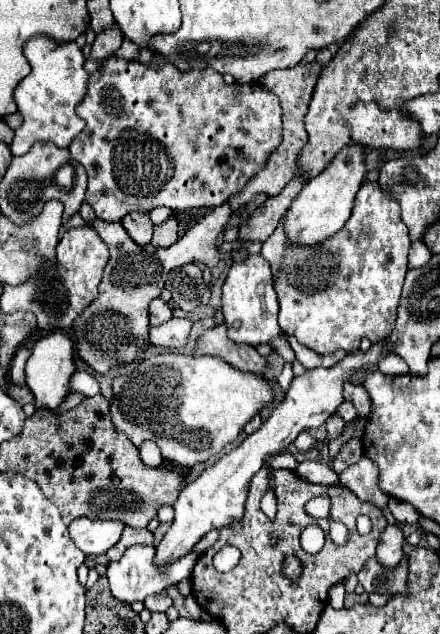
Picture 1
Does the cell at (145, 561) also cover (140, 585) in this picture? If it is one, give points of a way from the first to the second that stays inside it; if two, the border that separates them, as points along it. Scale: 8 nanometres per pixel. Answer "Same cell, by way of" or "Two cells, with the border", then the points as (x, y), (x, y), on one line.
Same cell, by way of (143, 573)

